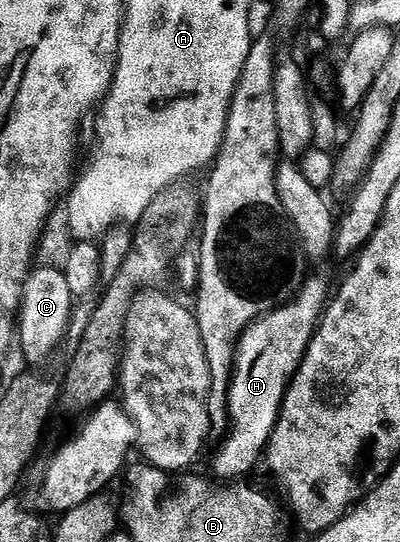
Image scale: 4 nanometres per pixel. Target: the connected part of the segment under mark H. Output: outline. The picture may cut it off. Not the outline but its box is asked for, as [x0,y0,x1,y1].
[211,275,330,482]

